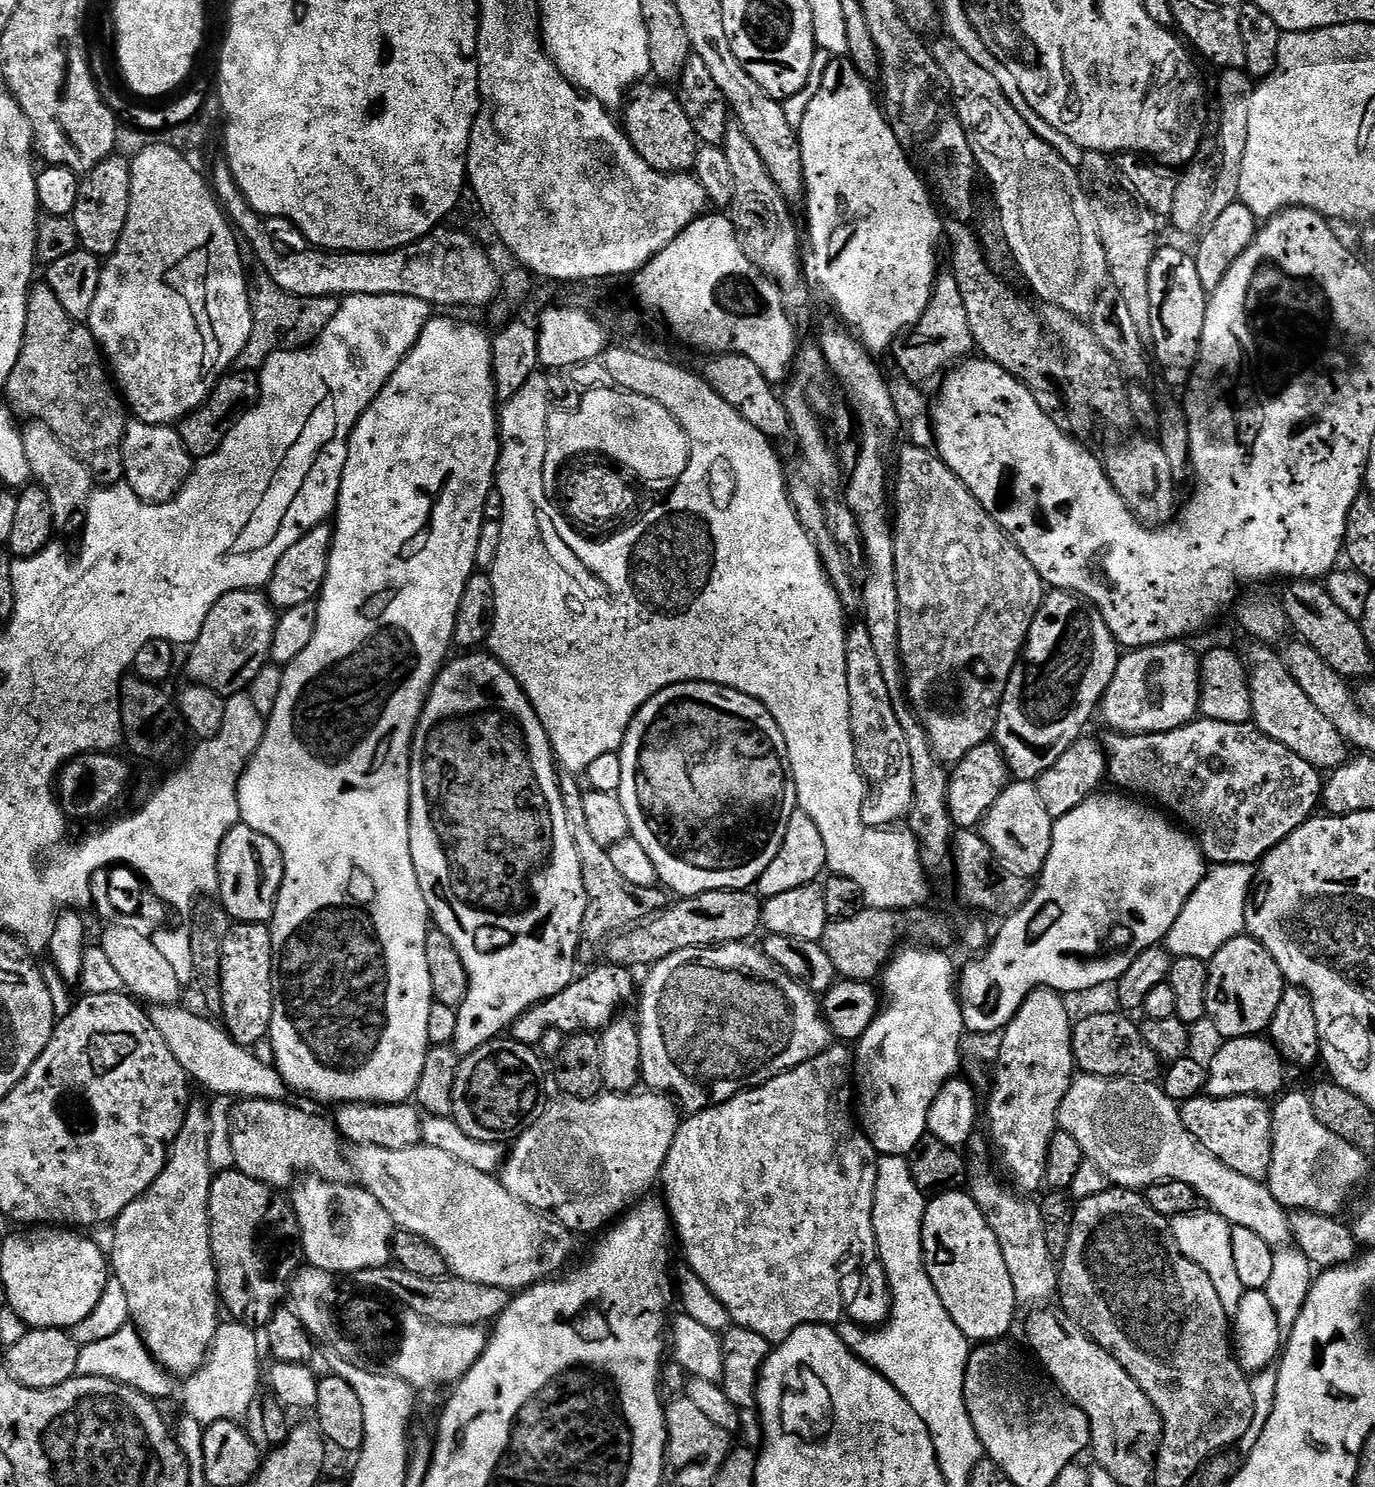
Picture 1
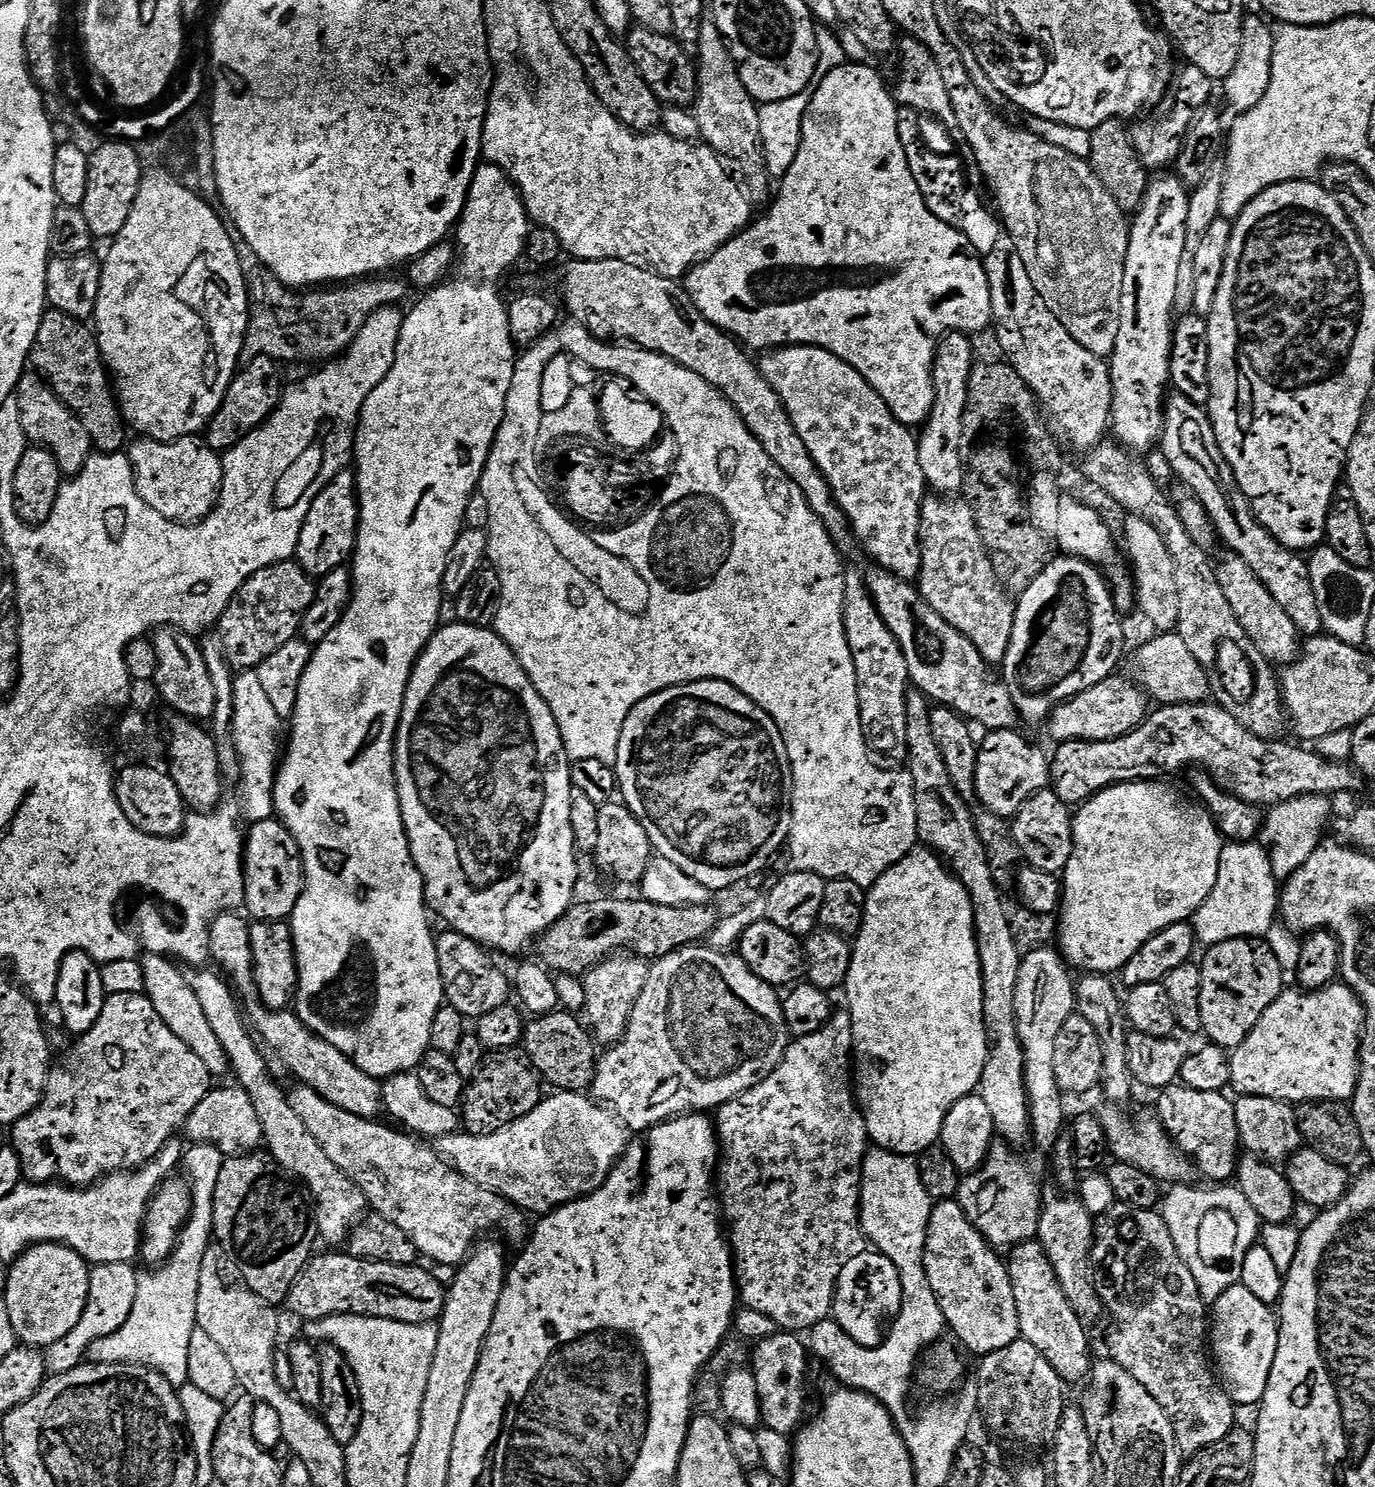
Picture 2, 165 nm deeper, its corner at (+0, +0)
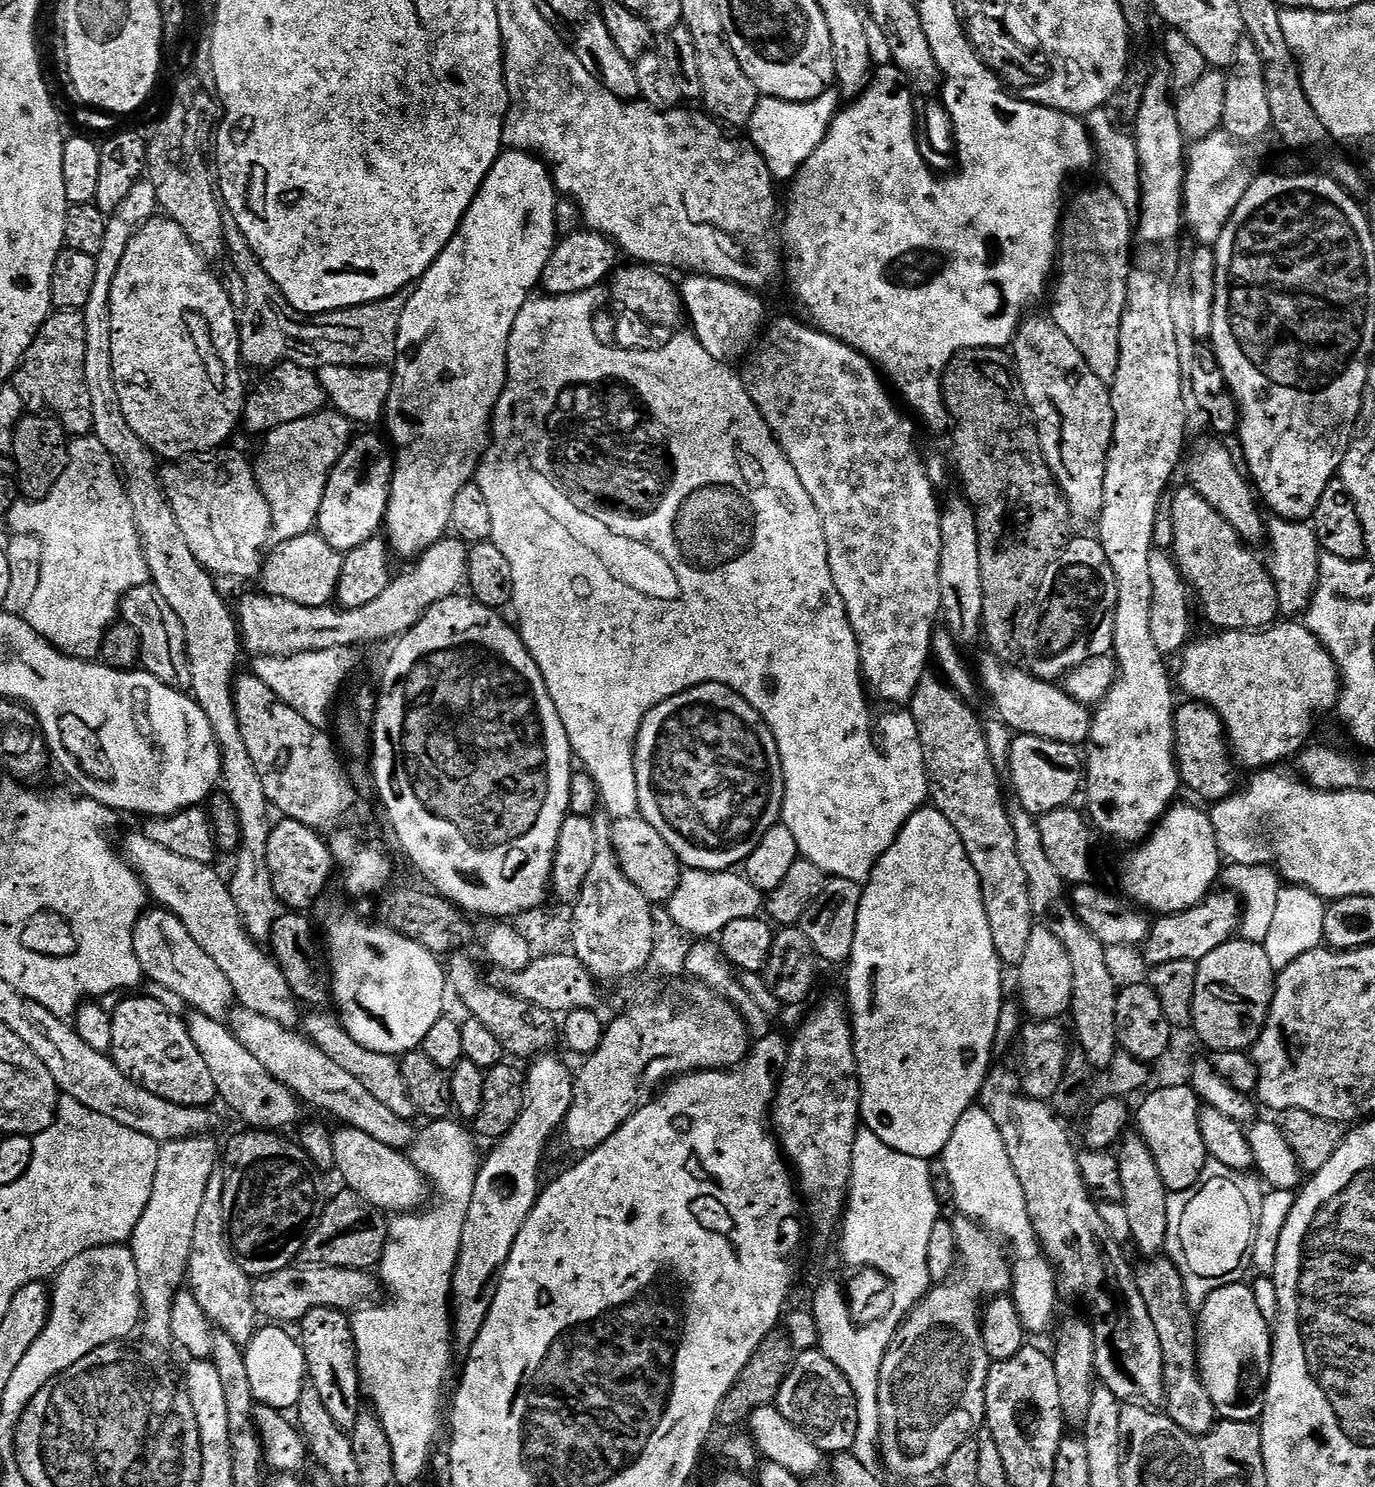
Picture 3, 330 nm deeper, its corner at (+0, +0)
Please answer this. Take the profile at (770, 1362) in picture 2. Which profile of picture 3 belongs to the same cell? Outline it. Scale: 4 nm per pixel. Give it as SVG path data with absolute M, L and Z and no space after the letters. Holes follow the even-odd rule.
M816 1348L801 1351L792 1361L792 1368L786 1374L776 1395L775 1408L782 1418L790 1422L802 1434L806 1434L825 1454L848 1454L856 1444L860 1432L860 1408L850 1382L826 1358L826 1354Z

